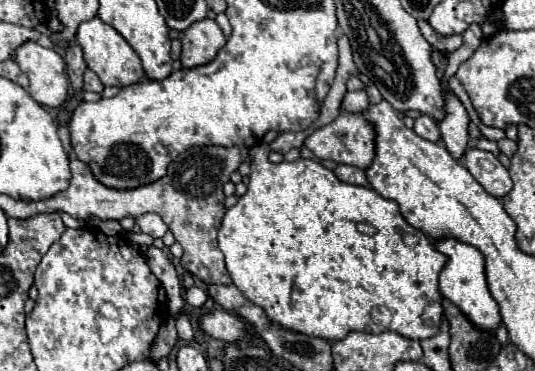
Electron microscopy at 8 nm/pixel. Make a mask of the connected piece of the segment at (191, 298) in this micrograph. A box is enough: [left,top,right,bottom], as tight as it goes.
[183,286,207,306]

